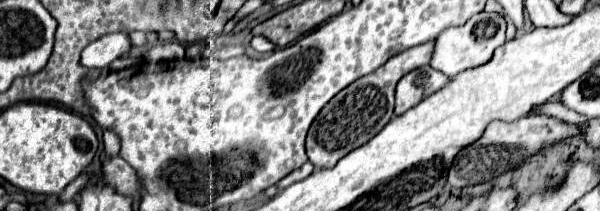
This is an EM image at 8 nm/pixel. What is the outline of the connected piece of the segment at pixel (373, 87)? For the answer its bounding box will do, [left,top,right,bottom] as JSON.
[306,41,432,169]

